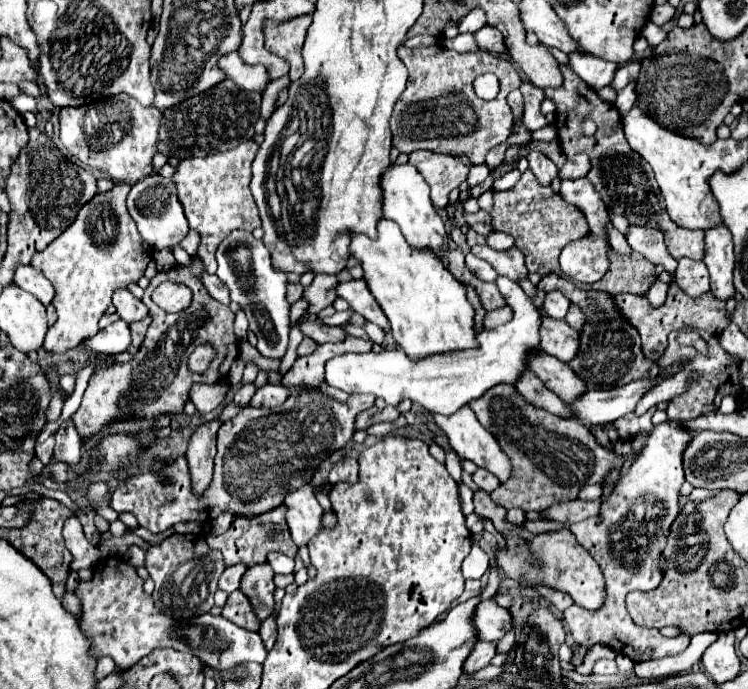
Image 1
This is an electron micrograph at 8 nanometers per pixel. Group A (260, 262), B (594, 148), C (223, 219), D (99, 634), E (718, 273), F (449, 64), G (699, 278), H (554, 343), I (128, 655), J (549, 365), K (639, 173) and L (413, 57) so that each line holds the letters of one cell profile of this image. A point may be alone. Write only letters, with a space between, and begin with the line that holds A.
A
B K
C
D I
E
F L
G
H
J

